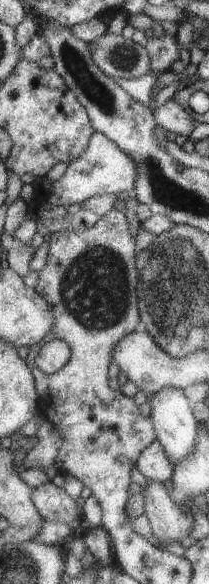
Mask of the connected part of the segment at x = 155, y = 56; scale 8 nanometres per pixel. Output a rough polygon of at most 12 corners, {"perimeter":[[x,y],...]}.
{"perimeter":[[145,30],[133,37],[149,49],[152,71],[173,70],[186,56],[177,36],[149,38]]}

